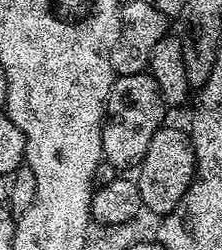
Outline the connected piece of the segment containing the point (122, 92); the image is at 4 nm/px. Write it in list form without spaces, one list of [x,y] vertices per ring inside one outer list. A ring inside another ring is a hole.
[[[148,71],[117,76],[105,103],[105,119],[101,121],[101,154],[103,160],[119,170],[136,169],[141,163],[151,138],[166,123],[167,105],[161,97],[155,78]]]

